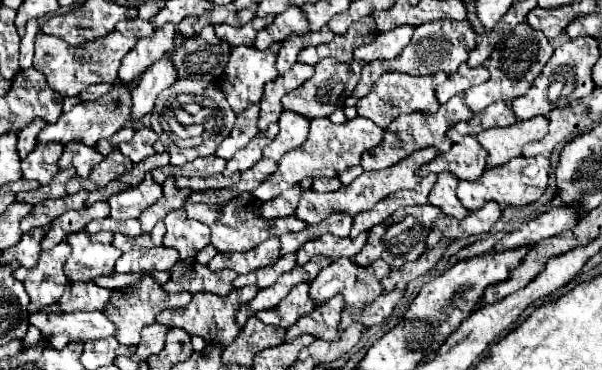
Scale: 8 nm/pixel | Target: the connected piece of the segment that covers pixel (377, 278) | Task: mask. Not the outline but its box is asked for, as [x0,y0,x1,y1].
[311,259,391,307]

